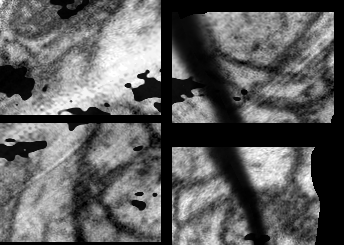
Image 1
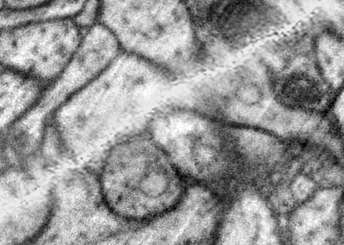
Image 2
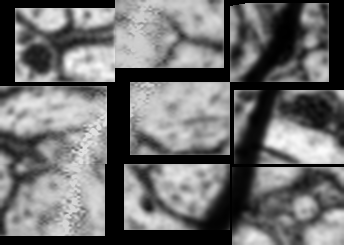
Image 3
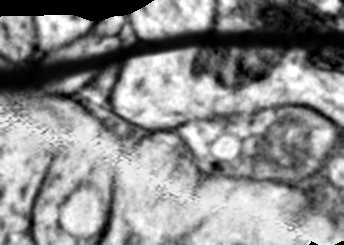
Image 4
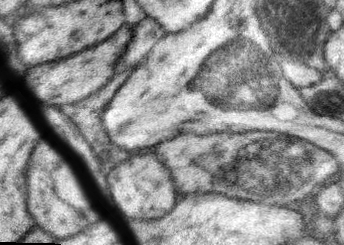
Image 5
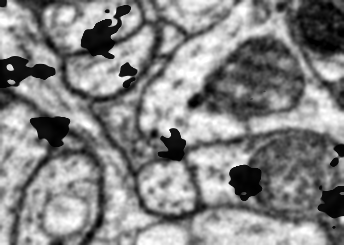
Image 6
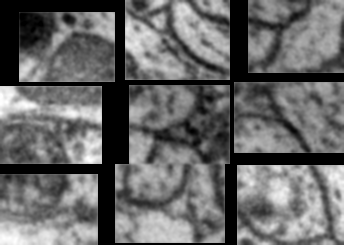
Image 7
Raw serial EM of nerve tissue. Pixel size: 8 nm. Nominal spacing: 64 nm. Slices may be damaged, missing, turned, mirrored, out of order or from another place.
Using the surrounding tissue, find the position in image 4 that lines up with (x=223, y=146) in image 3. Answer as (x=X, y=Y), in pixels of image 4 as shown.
(x=181, y=123)

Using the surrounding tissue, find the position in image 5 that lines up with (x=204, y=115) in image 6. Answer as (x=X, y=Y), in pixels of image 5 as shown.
(x=183, y=110)

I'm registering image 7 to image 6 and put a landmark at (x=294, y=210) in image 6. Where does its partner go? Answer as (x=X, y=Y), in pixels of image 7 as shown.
(x=23, y=209)

